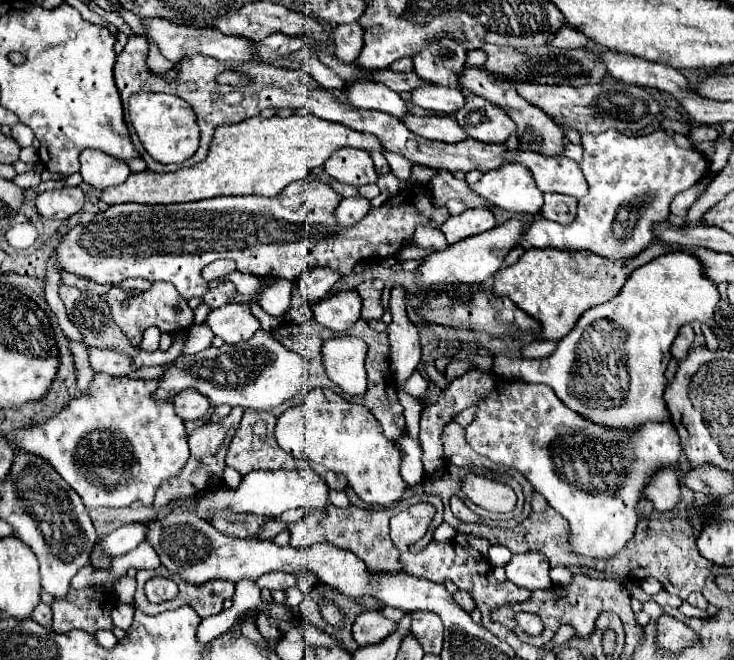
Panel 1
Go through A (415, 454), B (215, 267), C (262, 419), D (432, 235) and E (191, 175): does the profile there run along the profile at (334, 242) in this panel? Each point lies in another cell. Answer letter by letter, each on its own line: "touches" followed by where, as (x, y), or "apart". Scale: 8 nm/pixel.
A: apart
B: touches (214, 261)
C: apart
D: touches (424, 225)
E: touches (209, 197)

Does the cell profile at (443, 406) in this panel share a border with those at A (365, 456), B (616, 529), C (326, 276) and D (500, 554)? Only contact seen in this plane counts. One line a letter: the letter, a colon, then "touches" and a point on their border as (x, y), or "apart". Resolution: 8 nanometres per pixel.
A: apart
B: touches (489, 393)
C: apart
D: apart

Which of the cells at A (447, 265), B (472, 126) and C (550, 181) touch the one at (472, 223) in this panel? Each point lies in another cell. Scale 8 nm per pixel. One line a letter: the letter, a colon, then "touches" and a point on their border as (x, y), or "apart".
A: touches (474, 235)
B: apart
C: apart

